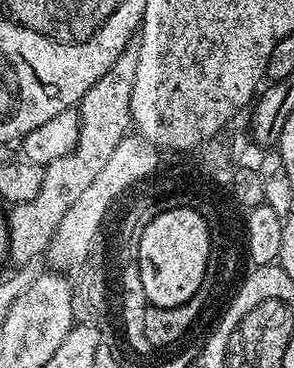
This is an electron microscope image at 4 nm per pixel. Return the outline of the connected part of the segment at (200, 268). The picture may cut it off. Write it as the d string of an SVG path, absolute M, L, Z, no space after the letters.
M172 209L151 219L139 243L139 275L151 306L176 307L190 301L206 277L210 231L194 209Z

